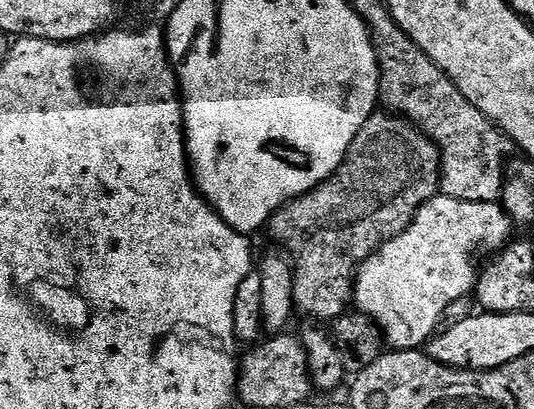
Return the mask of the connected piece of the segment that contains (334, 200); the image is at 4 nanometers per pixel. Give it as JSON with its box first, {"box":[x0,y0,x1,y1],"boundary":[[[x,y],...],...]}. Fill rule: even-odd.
{"box":[267,111,441,323],"boundary":[[[388,111],[373,112],[359,135],[355,135],[343,164],[319,187],[296,197],[273,214],[267,226],[268,232],[273,232],[274,239],[286,250],[281,249],[295,262],[296,312],[306,313],[317,323],[332,323],[346,313],[353,305],[353,285],[361,265],[385,241],[398,237],[425,202],[438,196],[440,188],[441,152],[436,143],[404,117]]]}

